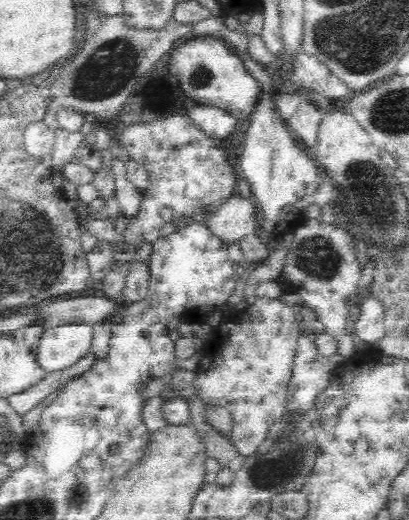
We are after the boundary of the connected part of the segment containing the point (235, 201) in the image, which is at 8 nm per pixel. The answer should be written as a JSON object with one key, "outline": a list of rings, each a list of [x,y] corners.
{"outline":[[[234,195],[210,214],[206,225],[210,233],[225,244],[239,241],[245,235],[259,233],[259,222],[252,199]]]}

